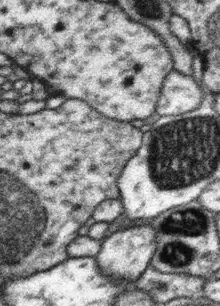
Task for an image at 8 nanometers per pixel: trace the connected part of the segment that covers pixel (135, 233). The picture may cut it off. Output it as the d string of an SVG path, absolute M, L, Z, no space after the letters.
M152 225L132 226L101 240L95 259L102 274L114 276L118 282L135 282L149 267L156 247L156 230L152 230Z

